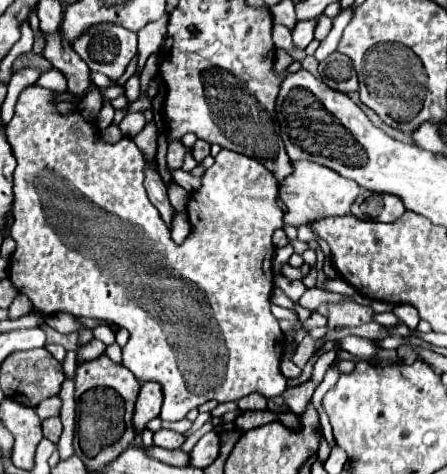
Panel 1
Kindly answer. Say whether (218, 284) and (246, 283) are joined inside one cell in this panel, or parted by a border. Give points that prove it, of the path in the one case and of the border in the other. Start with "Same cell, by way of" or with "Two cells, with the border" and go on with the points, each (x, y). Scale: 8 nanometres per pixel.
Same cell, by way of (232, 276)

